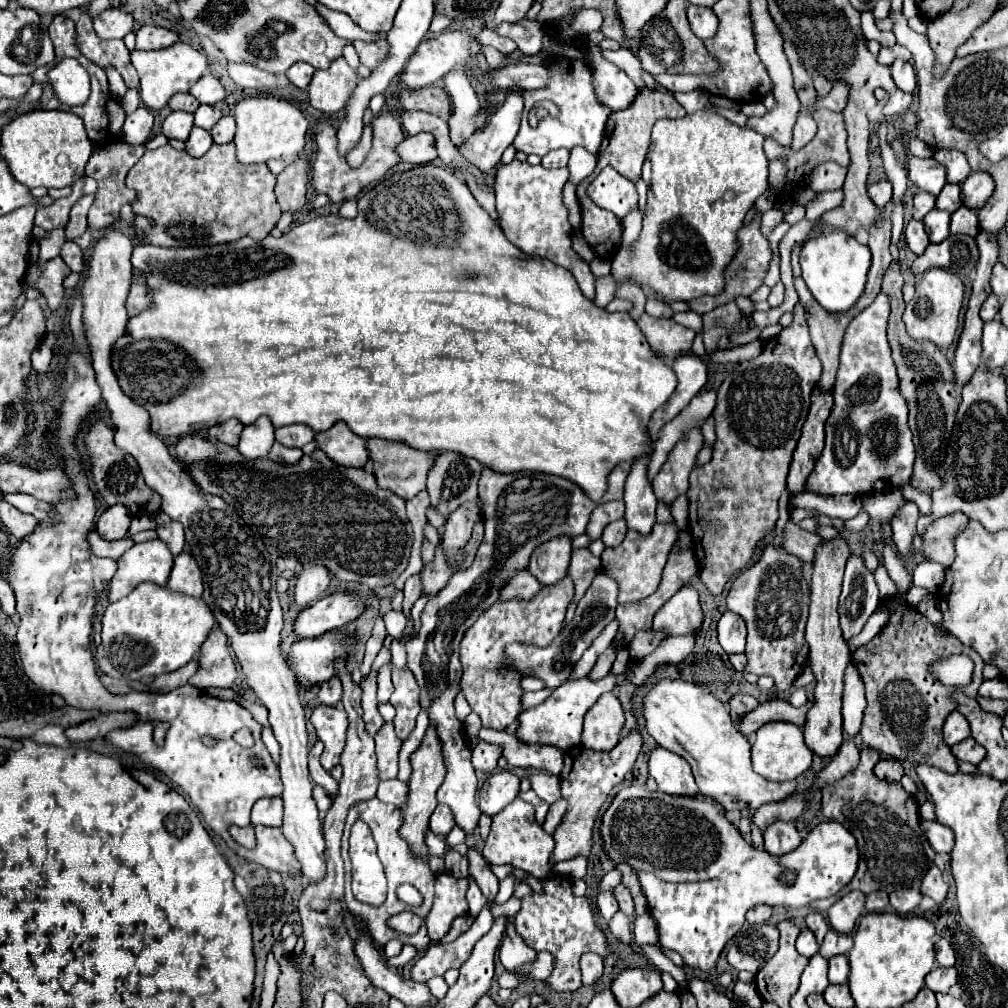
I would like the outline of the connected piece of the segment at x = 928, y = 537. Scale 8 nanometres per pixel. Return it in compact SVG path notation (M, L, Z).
M960 512L936 519L928 527L926 535L922 537L922 541L924 541L922 555L930 561L936 561L942 565L952 565L952 561L956 557L954 537L965 529L968 522L969 518Z

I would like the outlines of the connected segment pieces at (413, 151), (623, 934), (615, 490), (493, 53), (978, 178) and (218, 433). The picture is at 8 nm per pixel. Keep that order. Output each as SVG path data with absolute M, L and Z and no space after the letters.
M418 133L414 137L408 135L400 145L396 145L394 151L402 161L408 161L414 165L426 165L438 157L434 147L434 137L430 133Z
M618 911L618 913L608 921L608 925L610 925L612 935L614 935L618 941L622 941L622 943L630 943L630 941L632 941L632 933L630 933L632 919L630 919L630 917L626 917L624 913Z
M620 463L616 465L616 469L610 473L608 477L608 493L604 495L602 501L610 501L610 499L622 499L624 495L624 481L626 475L630 473L630 463Z
M482 47L482 53L484 53L490 69L498 69L498 67L504 67L508 63L506 55L500 53L500 51L496 51L494 47Z
M970 173L962 183L962 205L970 209L982 209L994 193L994 181L988 173Z
M228 419L228 421L212 427L212 429L208 431L208 435L210 435L210 439L216 439L216 441L220 441L220 443L226 443L226 445L236 447L242 429L244 429L244 425L242 425L240 421Z

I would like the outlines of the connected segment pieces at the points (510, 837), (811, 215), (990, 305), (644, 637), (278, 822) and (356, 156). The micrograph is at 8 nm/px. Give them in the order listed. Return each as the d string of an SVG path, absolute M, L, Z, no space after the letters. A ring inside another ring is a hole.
M516 799L492 817L492 829L484 845L484 857L488 863L506 863L516 869L530 871L538 879L544 879L554 867L552 851L554 851L554 837L536 823L534 807L530 803Z
M841 189L818 193L816 198L807 204L805 218L817 221L823 213L838 207L843 198L844 194Z
M990 295L980 309L980 317L982 317L982 321L992 321L998 315L998 311L1000 311L1000 301L996 295Z
M648 631L648 633L638 633L634 639L632 639L632 645L628 645L628 651L632 655L632 659L644 659L646 655L650 655L658 645L660 641L664 639L664 635L660 631Z
M264 797L252 807L252 823L266 827L282 827L282 799L280 797Z
M364 126L360 143L347 155L346 160L353 168L358 168L365 160L372 146L373 131L370 126Z

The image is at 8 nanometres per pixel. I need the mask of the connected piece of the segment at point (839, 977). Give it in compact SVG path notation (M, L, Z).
M846 955L830 959L828 979L830 979L830 983L846 983L846 979L848 979L848 957Z

